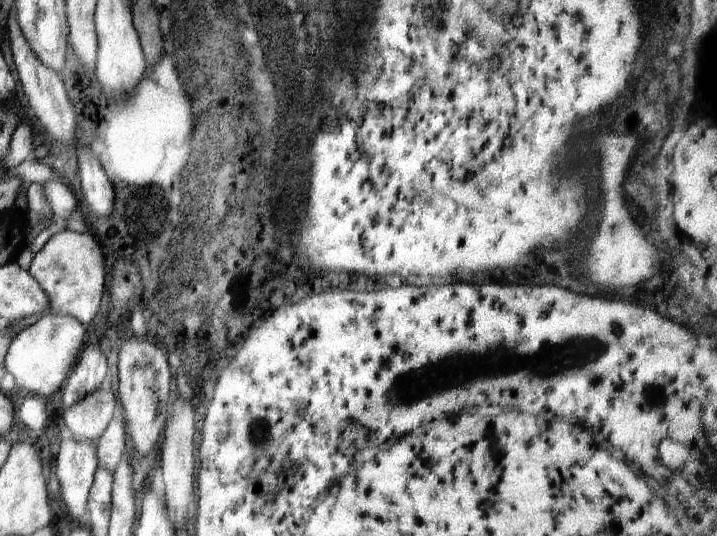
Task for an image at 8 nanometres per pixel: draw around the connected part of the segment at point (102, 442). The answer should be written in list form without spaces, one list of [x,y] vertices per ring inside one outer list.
[[[116,414],[96,441],[98,467],[106,467],[112,472],[118,466],[126,448],[127,432],[121,418],[121,415]]]

